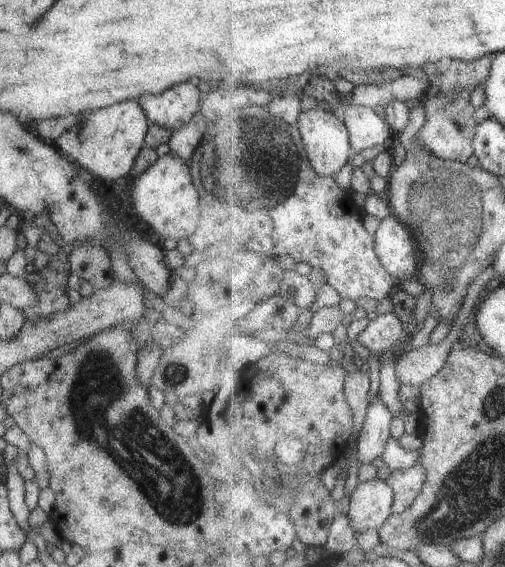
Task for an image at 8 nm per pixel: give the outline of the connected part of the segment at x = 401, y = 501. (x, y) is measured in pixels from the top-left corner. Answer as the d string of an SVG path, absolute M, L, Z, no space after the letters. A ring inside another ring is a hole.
M416 464L411 468L393 470L386 479L395 489L393 513L404 513L416 503L428 480L428 468Z

